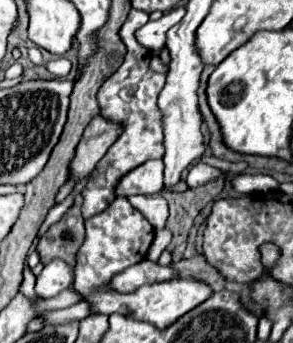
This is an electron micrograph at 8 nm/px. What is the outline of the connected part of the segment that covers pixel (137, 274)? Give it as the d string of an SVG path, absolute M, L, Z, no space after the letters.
M142 260L130 268L126 268L124 272L116 274L110 280L109 287L119 291L120 293L134 292L144 284L156 284L156 282L164 282L164 280L174 280L180 278L178 270L174 266L160 266L158 262L152 260Z

